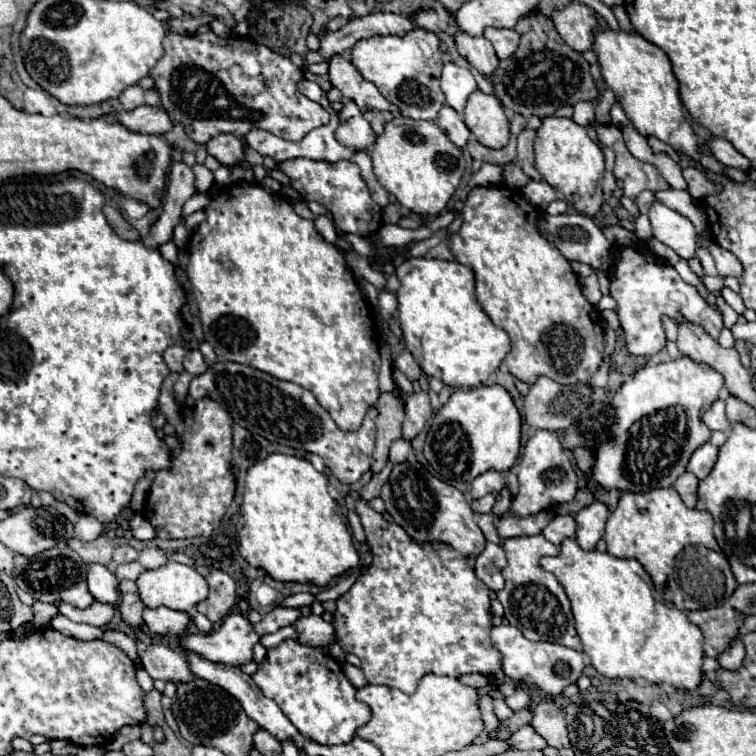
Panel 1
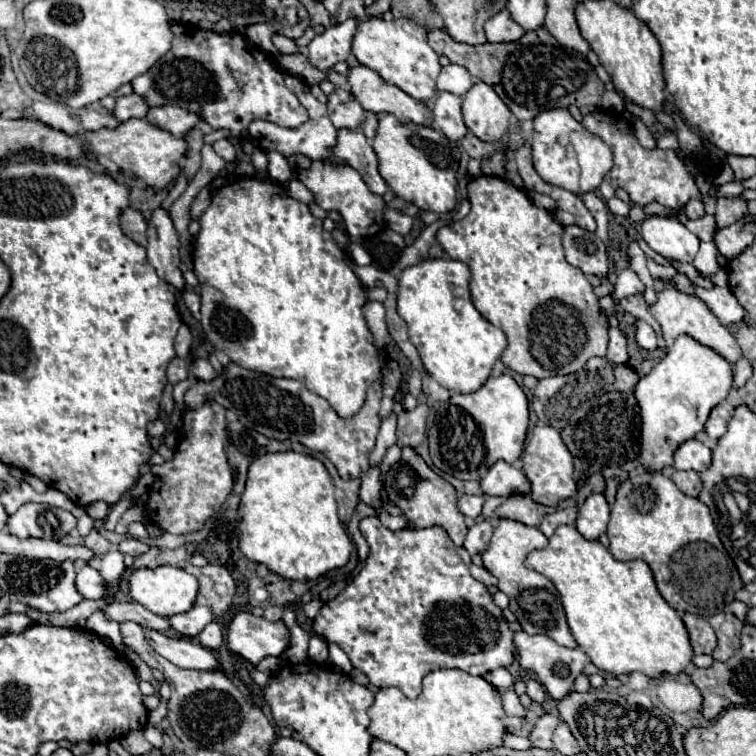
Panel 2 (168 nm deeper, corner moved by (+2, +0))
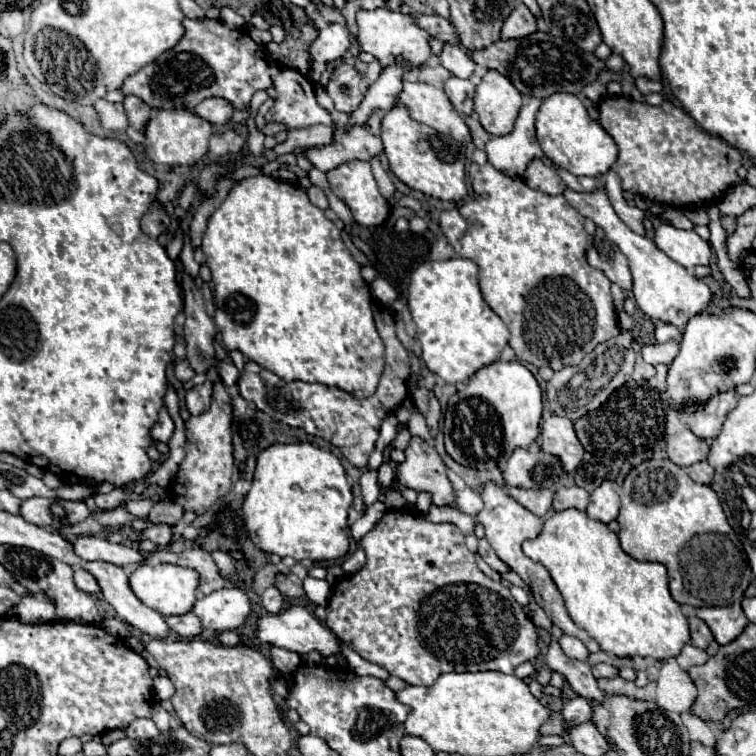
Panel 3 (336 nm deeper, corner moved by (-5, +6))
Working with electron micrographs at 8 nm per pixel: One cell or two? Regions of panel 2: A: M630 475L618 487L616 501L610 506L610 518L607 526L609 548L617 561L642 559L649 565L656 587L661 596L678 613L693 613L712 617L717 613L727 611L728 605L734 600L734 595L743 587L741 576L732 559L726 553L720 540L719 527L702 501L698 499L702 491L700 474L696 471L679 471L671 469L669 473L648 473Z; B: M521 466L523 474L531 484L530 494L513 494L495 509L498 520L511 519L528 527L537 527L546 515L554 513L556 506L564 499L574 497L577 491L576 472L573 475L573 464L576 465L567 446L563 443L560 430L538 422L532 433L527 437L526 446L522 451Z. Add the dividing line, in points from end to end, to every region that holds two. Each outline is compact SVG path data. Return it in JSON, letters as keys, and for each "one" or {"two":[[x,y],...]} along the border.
{"A":{"two":[[668,473],[669,478],[681,491],[688,496],[697,498]]},"B":{"two":[[530,494],[537,502],[555,507]]}}

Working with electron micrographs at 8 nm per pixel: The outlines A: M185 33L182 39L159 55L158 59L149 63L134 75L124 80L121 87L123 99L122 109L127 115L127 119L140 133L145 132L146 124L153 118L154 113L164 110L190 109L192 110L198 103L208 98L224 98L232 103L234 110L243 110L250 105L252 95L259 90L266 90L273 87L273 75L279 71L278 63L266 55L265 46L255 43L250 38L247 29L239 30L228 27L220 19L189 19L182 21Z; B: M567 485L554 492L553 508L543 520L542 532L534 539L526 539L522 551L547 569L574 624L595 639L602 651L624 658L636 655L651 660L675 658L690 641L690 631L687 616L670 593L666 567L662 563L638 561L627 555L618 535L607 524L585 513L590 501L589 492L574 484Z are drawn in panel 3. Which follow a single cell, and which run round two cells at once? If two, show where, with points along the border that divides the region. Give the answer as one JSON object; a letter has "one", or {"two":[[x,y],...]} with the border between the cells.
{"A":{"two":[[125,96],[128,94],[138,96],[154,112]]},"B":{"two":[[552,509],[561,510],[574,507],[584,511]]}}

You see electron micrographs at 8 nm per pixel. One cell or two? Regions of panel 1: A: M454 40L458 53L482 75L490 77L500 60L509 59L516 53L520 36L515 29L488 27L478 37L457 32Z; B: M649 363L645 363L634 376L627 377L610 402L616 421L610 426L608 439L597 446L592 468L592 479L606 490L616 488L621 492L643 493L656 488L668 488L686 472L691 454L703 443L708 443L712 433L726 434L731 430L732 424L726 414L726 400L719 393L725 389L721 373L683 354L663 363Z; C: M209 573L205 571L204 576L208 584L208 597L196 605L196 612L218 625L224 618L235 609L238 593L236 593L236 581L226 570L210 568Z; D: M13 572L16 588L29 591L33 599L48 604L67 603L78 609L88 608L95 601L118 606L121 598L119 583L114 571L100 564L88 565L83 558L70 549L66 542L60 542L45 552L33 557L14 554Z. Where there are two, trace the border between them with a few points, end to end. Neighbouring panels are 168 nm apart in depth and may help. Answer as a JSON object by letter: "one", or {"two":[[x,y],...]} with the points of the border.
{"A":{"two":[[482,35],[492,44],[495,54],[500,59]]},"B":{"two":[[721,395],[701,416],[704,424],[712,432]]},"C":"one","D":{"two":[[88,565],[85,576],[86,587],[95,600]]}}

